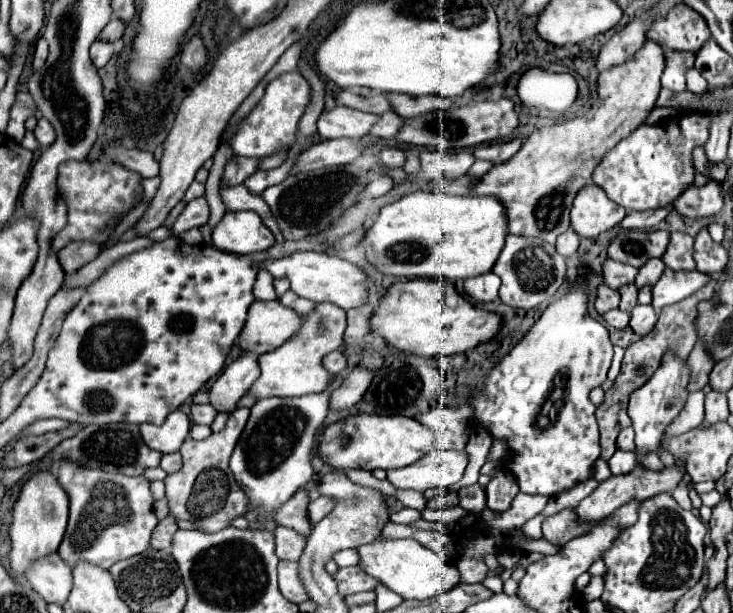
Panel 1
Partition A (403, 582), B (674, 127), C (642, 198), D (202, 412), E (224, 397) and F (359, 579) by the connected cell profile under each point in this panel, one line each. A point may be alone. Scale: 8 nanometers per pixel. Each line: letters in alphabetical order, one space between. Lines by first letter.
A
B C
D
E
F

